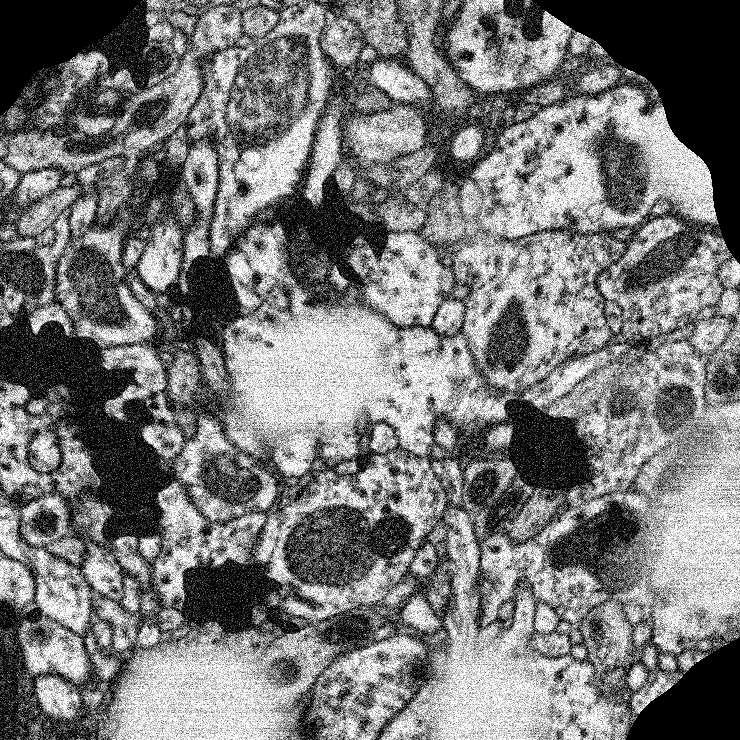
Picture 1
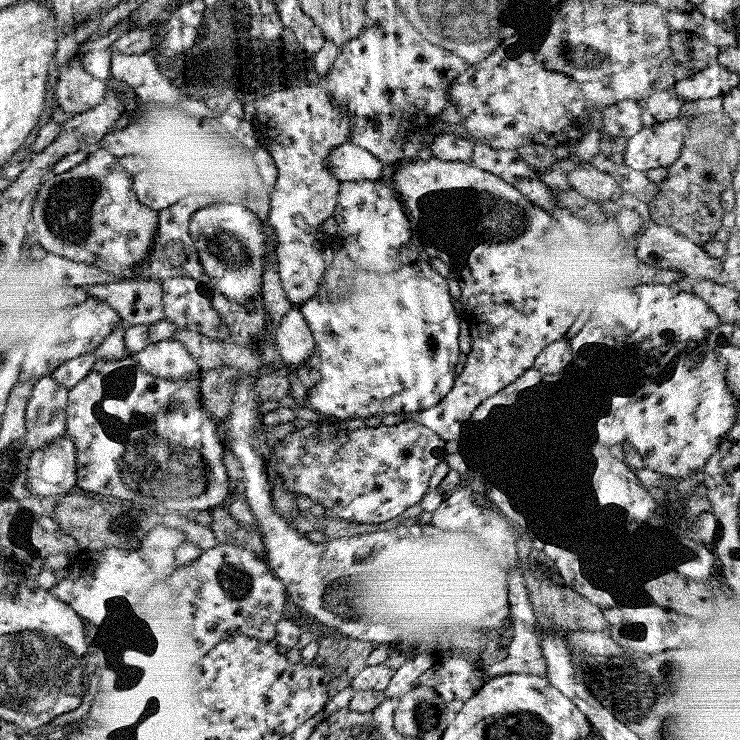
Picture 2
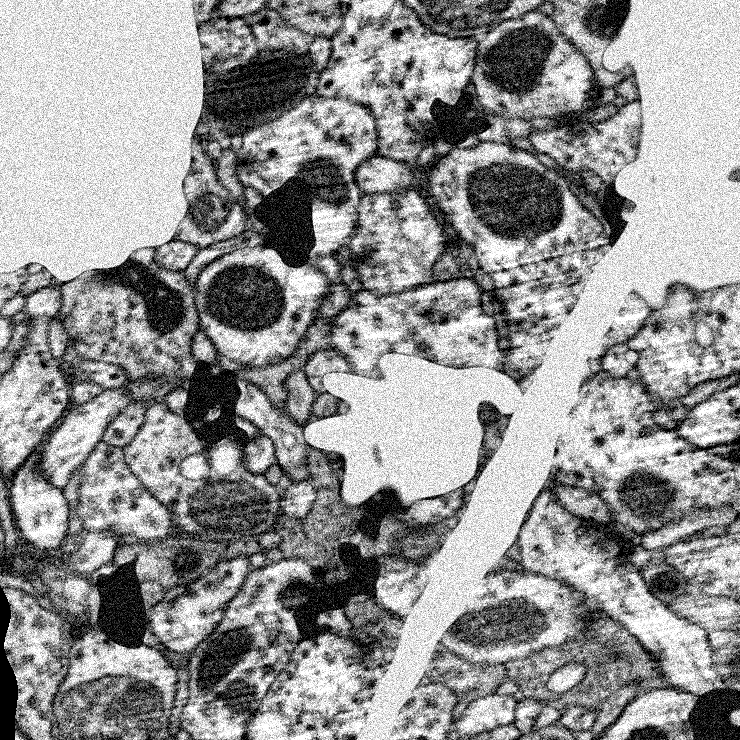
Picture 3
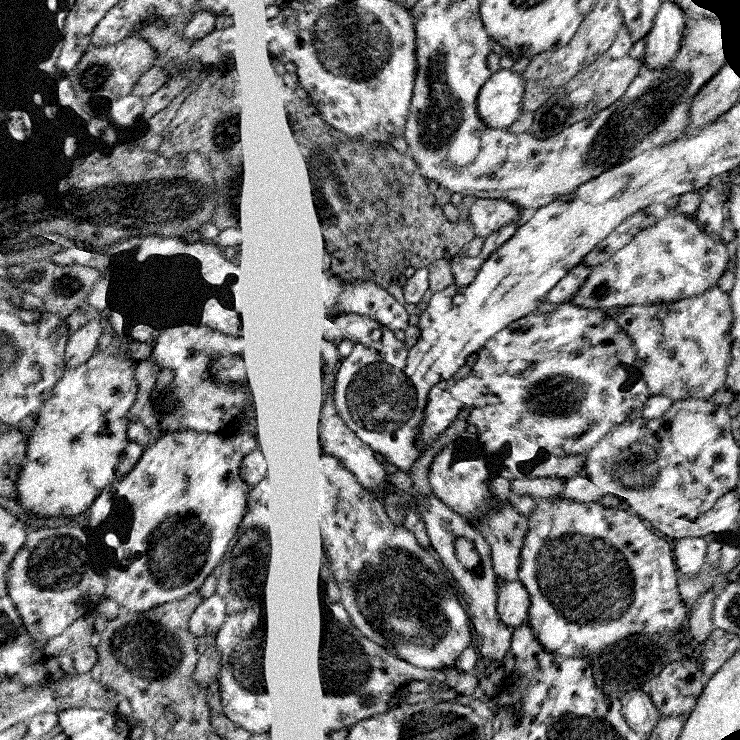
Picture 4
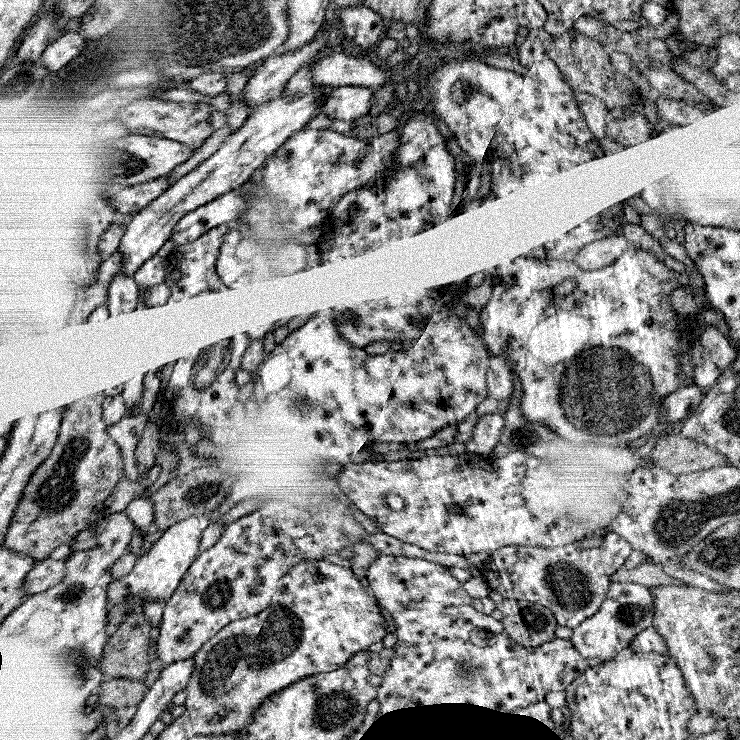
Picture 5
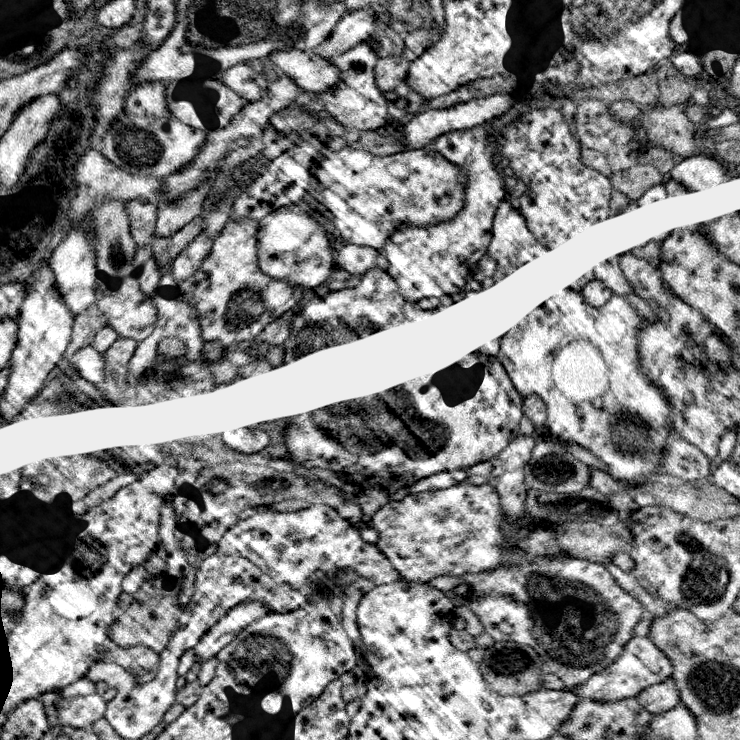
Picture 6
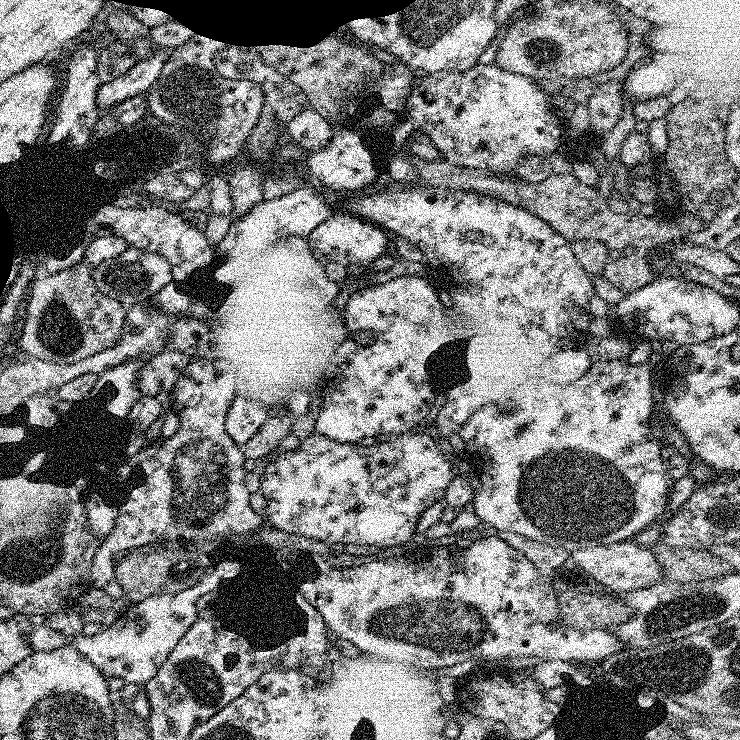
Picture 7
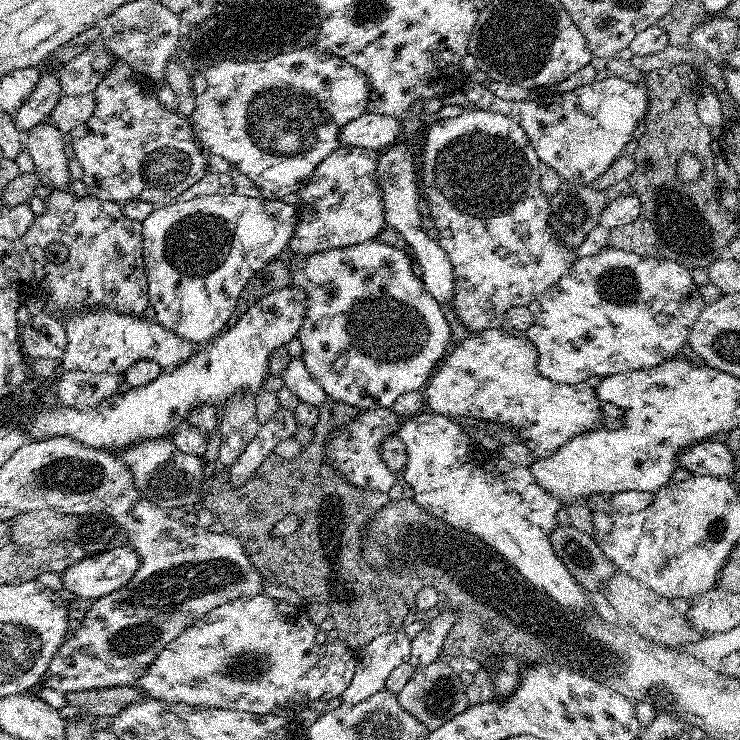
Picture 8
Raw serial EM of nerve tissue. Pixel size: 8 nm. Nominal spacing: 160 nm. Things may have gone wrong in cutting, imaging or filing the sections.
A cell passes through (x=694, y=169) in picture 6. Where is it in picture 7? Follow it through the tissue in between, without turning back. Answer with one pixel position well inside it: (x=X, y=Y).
(x=671, y=309)

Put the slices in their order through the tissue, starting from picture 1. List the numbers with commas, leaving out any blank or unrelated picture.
1, 6, 5, 7, 2, 3, 8, 4

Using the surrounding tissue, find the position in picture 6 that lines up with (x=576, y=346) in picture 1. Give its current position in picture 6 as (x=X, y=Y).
(x=685, y=446)

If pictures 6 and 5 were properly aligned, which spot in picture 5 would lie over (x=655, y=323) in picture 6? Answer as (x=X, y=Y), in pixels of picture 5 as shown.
(x=662, y=287)

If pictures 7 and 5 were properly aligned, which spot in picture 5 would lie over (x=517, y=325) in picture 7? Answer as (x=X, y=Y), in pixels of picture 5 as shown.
(x=532, y=160)

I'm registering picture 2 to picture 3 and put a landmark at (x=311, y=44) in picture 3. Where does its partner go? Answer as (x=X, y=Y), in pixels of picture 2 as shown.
(x=321, y=17)

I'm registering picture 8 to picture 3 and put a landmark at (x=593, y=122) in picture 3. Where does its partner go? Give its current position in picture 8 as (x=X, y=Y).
(x=573, y=98)

